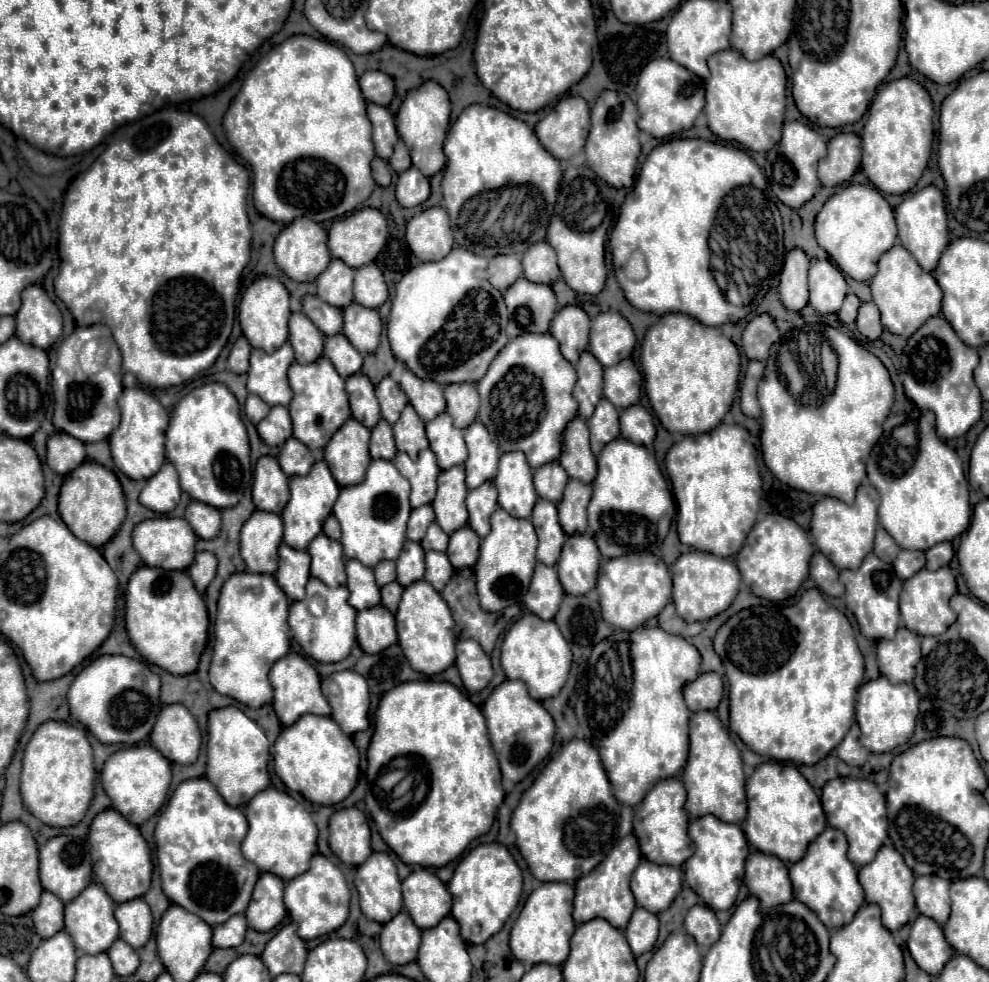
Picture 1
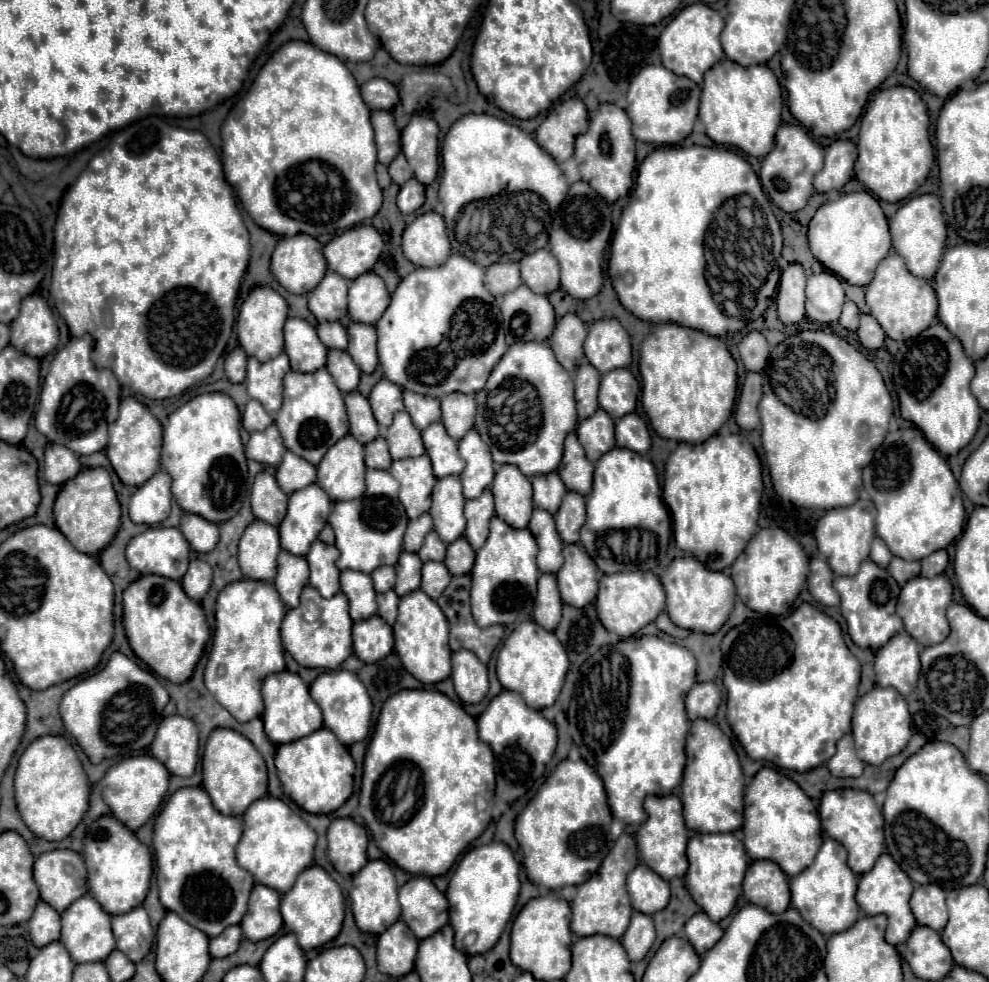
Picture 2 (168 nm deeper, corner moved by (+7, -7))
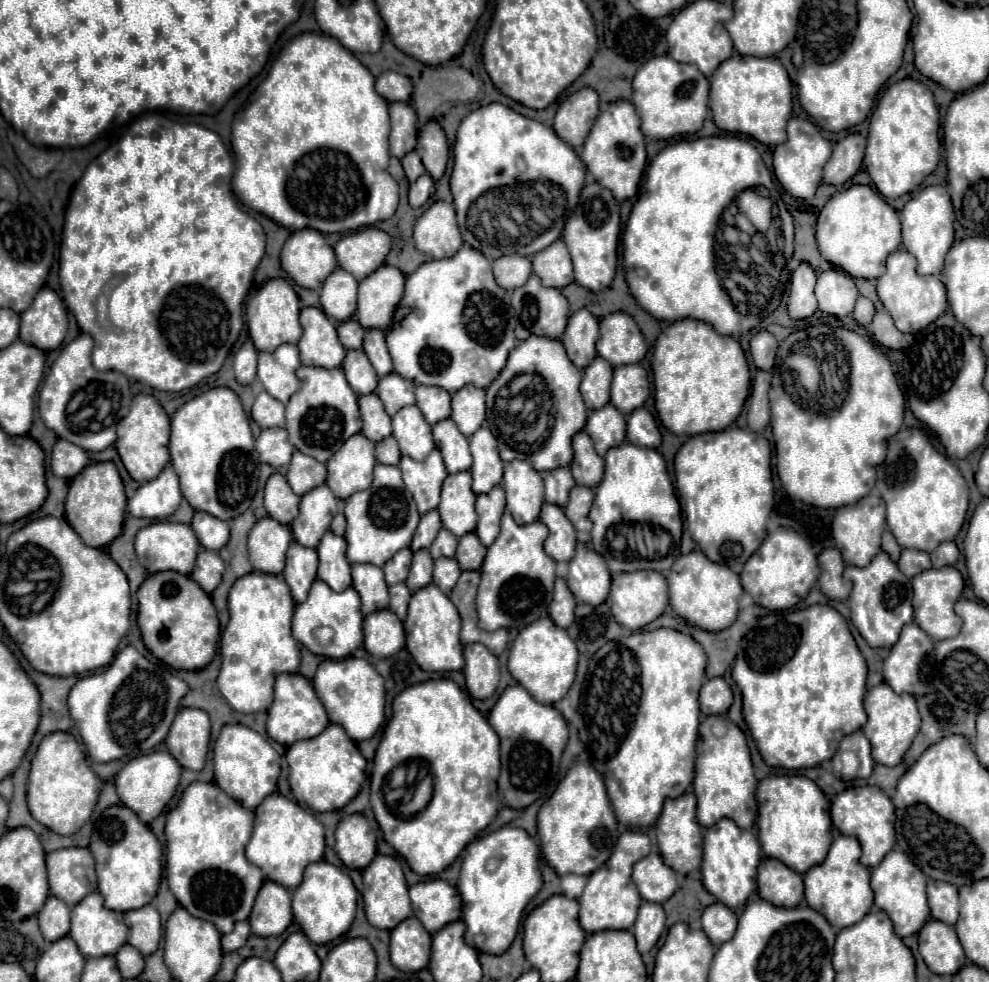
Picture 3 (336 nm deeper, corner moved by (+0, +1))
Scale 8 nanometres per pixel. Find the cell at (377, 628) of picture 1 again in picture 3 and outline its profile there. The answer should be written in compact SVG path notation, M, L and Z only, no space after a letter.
M390 610L372 612L364 618L364 648L374 656L392 656L404 646L404 628Z

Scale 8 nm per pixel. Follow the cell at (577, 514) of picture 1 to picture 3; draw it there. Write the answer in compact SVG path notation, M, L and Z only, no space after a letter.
M574 486L570 492L570 502L566 504L564 512L568 520L574 524L574 528L580 532L588 532L592 528L592 522L588 522L592 500L594 500L594 492L586 486Z

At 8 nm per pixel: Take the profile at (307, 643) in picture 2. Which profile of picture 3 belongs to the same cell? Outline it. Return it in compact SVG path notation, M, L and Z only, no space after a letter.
M314 580L308 592L308 600L298 604L294 610L292 636L312 654L326 658L346 658L362 646L362 618L364 616L360 612L360 596L356 596L354 588L332 592L328 584L324 584L322 580Z

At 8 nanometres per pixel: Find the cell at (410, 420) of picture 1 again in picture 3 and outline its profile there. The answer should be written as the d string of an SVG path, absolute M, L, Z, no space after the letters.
M404 406L392 418L392 436L398 440L400 452L412 460L424 460L434 448L432 428L418 406Z

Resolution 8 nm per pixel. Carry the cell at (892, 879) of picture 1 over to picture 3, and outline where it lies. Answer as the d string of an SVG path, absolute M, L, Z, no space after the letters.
M888 852L888 856L884 856L884 860L872 870L870 886L874 890L874 904L888 912L890 920L894 922L894 932L900 938L916 934L928 920L930 908L926 896L926 876L920 872L920 868L916 868L916 864L912 864L912 860L908 860L908 856L904 856L904 852Z

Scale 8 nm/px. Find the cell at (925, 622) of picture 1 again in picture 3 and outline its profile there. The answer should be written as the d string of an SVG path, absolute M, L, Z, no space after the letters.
M930 568L920 572L918 576L914 576L912 580L912 608L914 608L914 622L924 628L924 632L928 632L928 636L932 636L932 640L944 640L944 638L952 638L960 632L962 628L962 620L956 616L954 612L954 604L960 598L964 588L964 580L962 574L954 568Z

